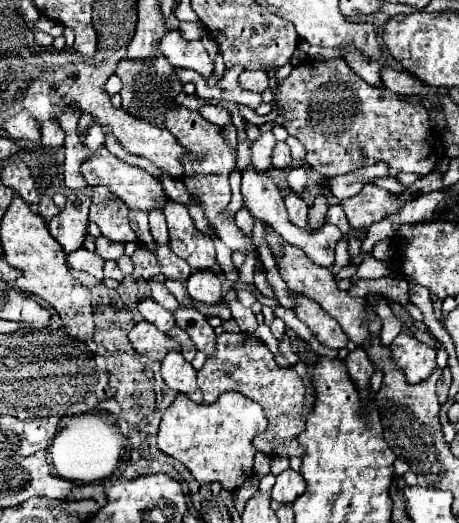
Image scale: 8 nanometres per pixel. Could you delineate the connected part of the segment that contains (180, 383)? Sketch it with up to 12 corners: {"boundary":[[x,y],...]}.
{"boundary":[[171,350],[161,362],[161,376],[171,390],[201,402],[195,370]]}

